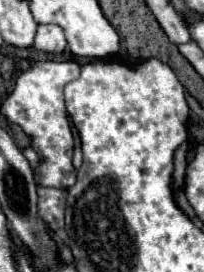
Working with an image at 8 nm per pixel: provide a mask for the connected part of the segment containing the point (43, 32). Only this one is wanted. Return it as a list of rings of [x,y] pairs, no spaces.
[[[39,24],[35,34],[35,48],[51,54],[59,54],[67,48],[67,40],[63,34],[63,28],[57,24]]]

